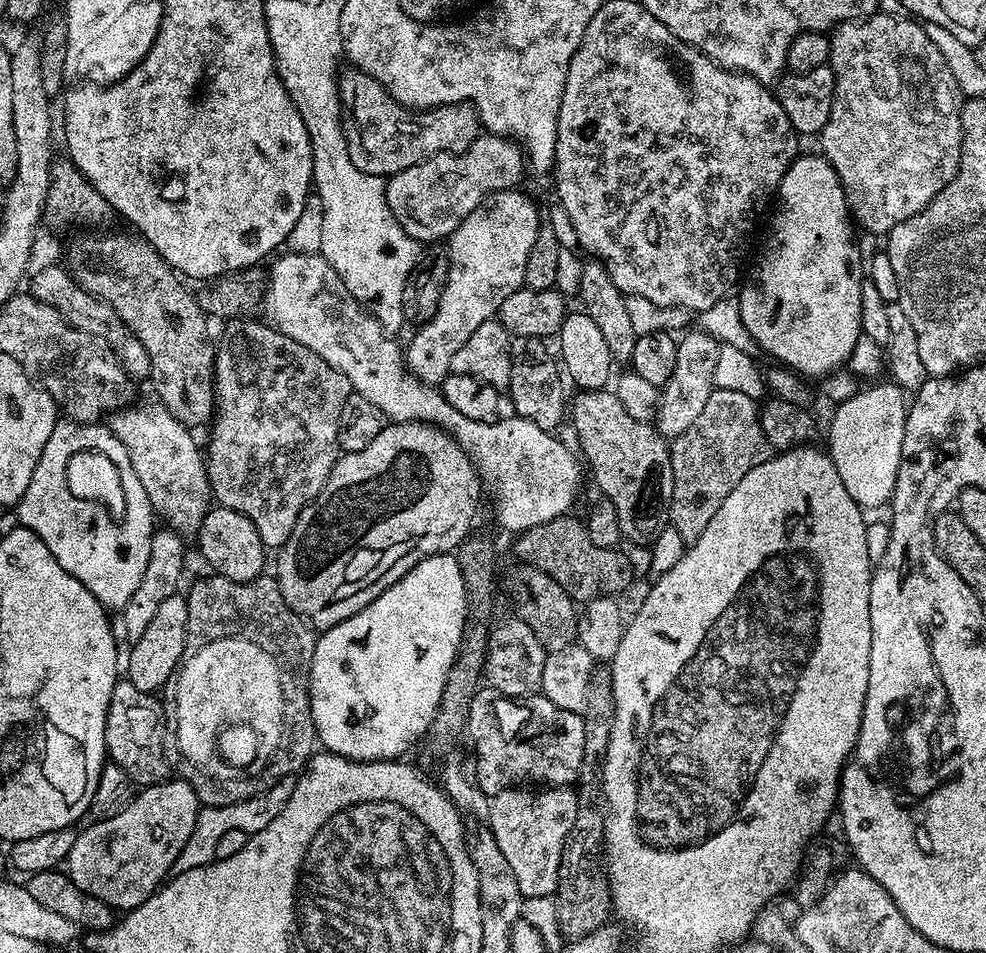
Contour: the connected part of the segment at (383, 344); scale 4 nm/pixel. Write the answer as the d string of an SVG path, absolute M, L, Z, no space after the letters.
M289 250L284 254L285 256L277 255L271 261L272 269L267 269L266 272L262 316L264 314L263 319L269 328L278 329L286 338L294 338L294 342L306 346L306 350L314 350L314 354L318 354L318 358L334 366L334 370L346 374L353 393L366 398L366 402L374 402L381 416L389 421L402 424L431 424L432 427L451 436L470 458L487 495L488 492L492 495L492 508L496 511L496 520L506 531L519 534L534 526L542 526L542 522L557 520L559 516L573 511L572 503L575 502L576 491L580 488L582 464L574 452L572 457L571 450L556 437L556 434L542 430L542 426L534 426L534 422L515 414L498 418L492 424L474 422L458 414L454 406L444 401L444 395L439 387L424 384L406 371L401 345L396 345L392 341L395 339L349 296L342 278L338 278L338 274L324 261L323 256L314 253L294 253Z

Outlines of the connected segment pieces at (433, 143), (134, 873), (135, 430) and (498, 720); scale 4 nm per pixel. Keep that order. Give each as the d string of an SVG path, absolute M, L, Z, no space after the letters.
M348 66L339 73L340 86L340 125L344 131L346 150L349 151L350 162L360 172L371 176L389 177L395 172L406 170L441 152L465 152L476 137L481 135L482 125L476 109L471 104L444 104L441 108L407 108L388 93L374 78L370 78L357 68Z
M169 778L161 784L141 787L118 814L97 819L85 832L77 831L74 850L70 850L66 861L68 877L74 886L78 886L78 890L94 894L94 898L106 902L114 910L138 910L169 879L174 858L182 854L182 846L186 846L186 842L190 842L190 834L194 834L194 822L201 807L196 791L187 779Z
M151 403L140 404L137 408L124 406L113 411L110 431L116 435L118 442L122 442L122 446L126 446L134 474L138 474L138 482L142 482L142 490L146 490L153 513L159 519L161 516L181 537L192 538L202 526L202 518L209 510L212 496L206 460L201 445L199 448L192 437L193 429L178 422L178 418L165 410L163 404Z
M477 694L472 697L466 729L466 736L472 739L472 748L476 751L474 783L477 787L491 798L497 796L503 788L527 784L532 786L575 785L586 746L583 715L579 712L562 710L562 706L554 706L554 702L550 702L543 694L535 696L487 695Z

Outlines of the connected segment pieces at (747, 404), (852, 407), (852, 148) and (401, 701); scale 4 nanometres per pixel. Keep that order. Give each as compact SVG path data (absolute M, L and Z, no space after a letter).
M713 390L690 430L675 437L670 444L670 527L678 530L686 542L698 539L710 518L718 514L718 506L726 502L726 494L730 494L730 490L734 490L734 486L738 486L754 466L769 463L773 455L774 449L760 425L757 401L746 394L738 394L738 390Z
M885 382L868 389L862 388L852 398L839 403L828 430L827 451L838 470L842 484L847 493L854 498L861 509L884 507L891 501L896 490L898 470L901 466L902 441L905 437L905 418L908 400L904 390L891 382Z
M877 11L871 16L837 24L830 39L832 49L828 55L828 64L836 83L834 106L830 106L830 118L818 137L821 148L819 151L838 174L853 221L859 227L861 224L868 232L886 234L891 228L898 226L898 222L906 222L906 218L922 211L956 176L957 170L960 169L960 155L962 154L962 110L965 97L960 91L958 82L954 82L954 74L950 74L950 66L946 66L946 58L942 58L942 50L938 50L938 46L934 46L929 29L915 19L908 16L890 16L887 12Z
M455 555L431 556L418 562L390 590L378 594L370 606L346 618L346 622L338 622L338 626L323 629L308 675L308 701L317 741L335 756L370 762L403 757L407 748L427 737L440 710L446 678L460 653L460 639L466 634L467 608Z

